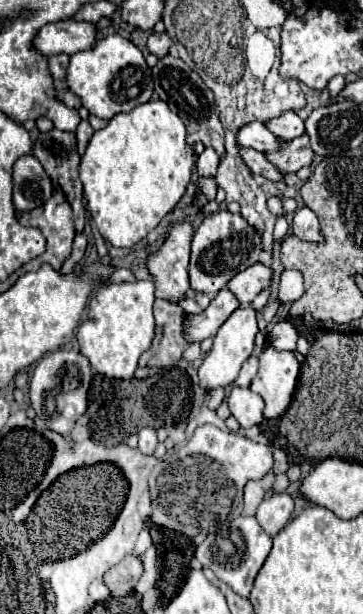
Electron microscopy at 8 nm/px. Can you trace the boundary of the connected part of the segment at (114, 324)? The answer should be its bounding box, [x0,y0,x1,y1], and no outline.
[77,280,153,378]

